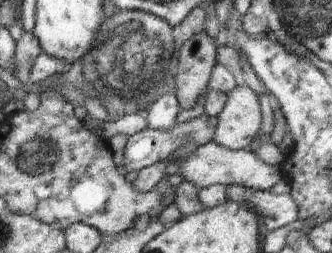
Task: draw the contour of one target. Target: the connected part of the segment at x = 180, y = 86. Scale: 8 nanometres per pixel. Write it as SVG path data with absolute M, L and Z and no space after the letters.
M205 30L186 40L178 58L173 93L181 108L191 109L207 91L211 72L218 62L217 45Z

